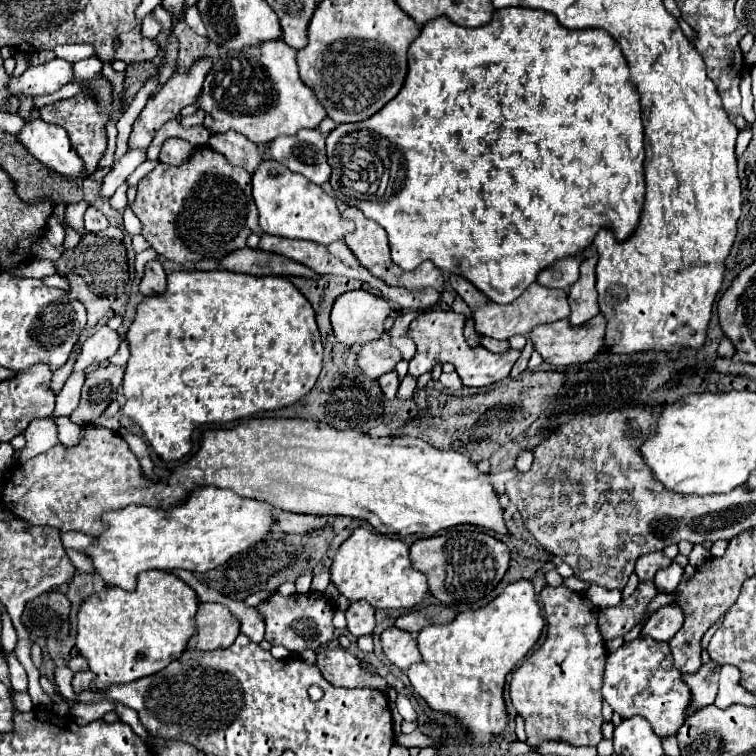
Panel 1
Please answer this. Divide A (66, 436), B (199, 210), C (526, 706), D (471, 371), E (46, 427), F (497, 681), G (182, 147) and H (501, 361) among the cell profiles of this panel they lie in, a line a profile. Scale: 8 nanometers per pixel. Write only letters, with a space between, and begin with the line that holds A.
A
B
C
D H
E
F
G

